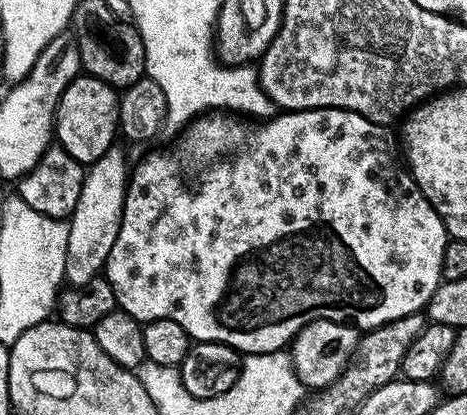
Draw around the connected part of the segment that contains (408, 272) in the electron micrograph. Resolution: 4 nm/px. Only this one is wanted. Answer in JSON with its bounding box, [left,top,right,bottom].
[103,107,451,356]

